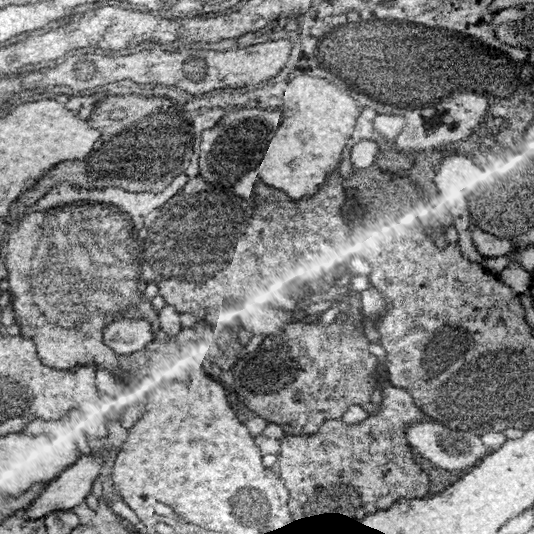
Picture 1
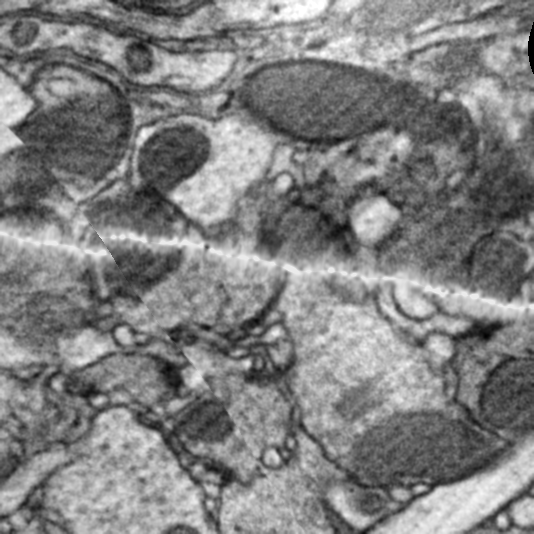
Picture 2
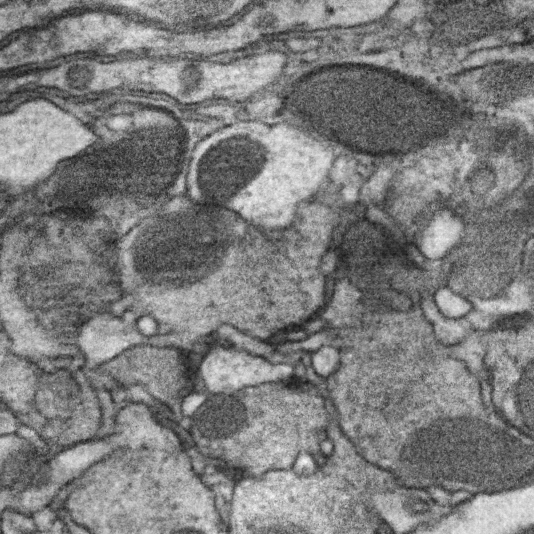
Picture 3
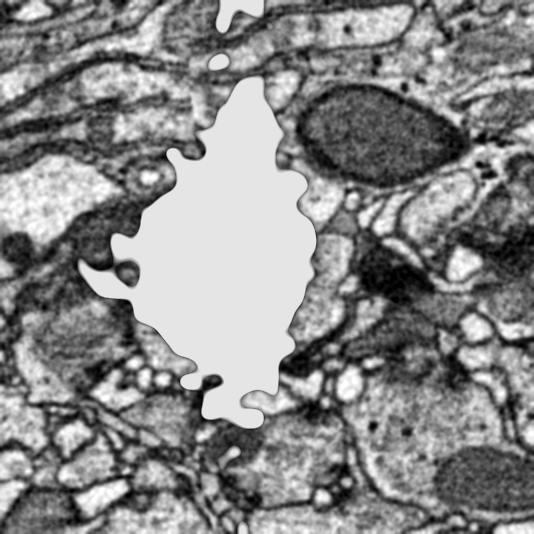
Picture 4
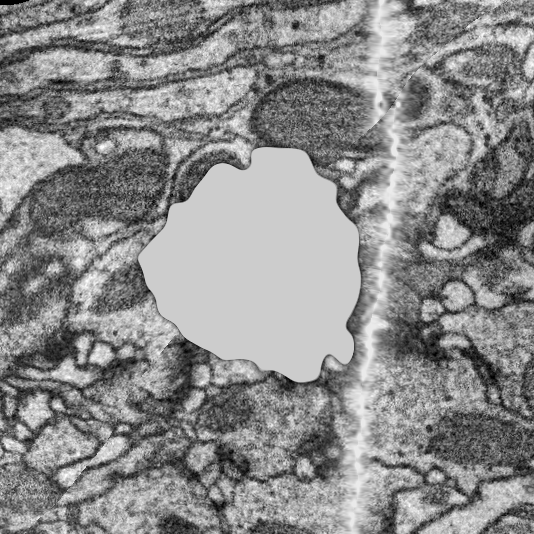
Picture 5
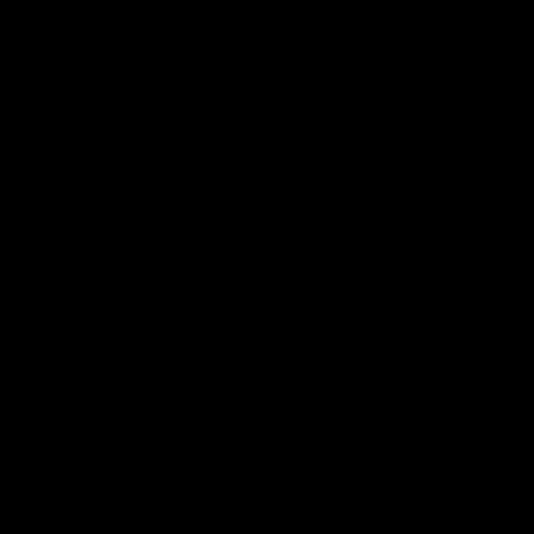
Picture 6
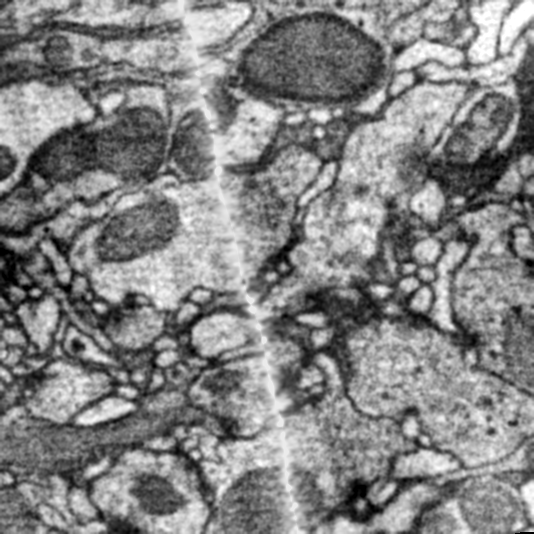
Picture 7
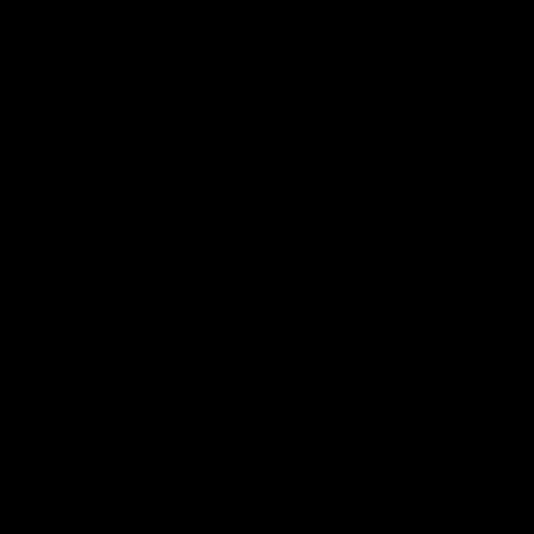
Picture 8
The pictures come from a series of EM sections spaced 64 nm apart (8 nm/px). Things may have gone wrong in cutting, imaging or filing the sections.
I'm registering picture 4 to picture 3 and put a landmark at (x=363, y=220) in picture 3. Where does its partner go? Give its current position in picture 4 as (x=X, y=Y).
(x=379, y=247)

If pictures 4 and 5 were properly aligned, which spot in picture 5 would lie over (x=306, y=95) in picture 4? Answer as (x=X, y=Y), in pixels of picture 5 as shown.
(x=264, y=88)

